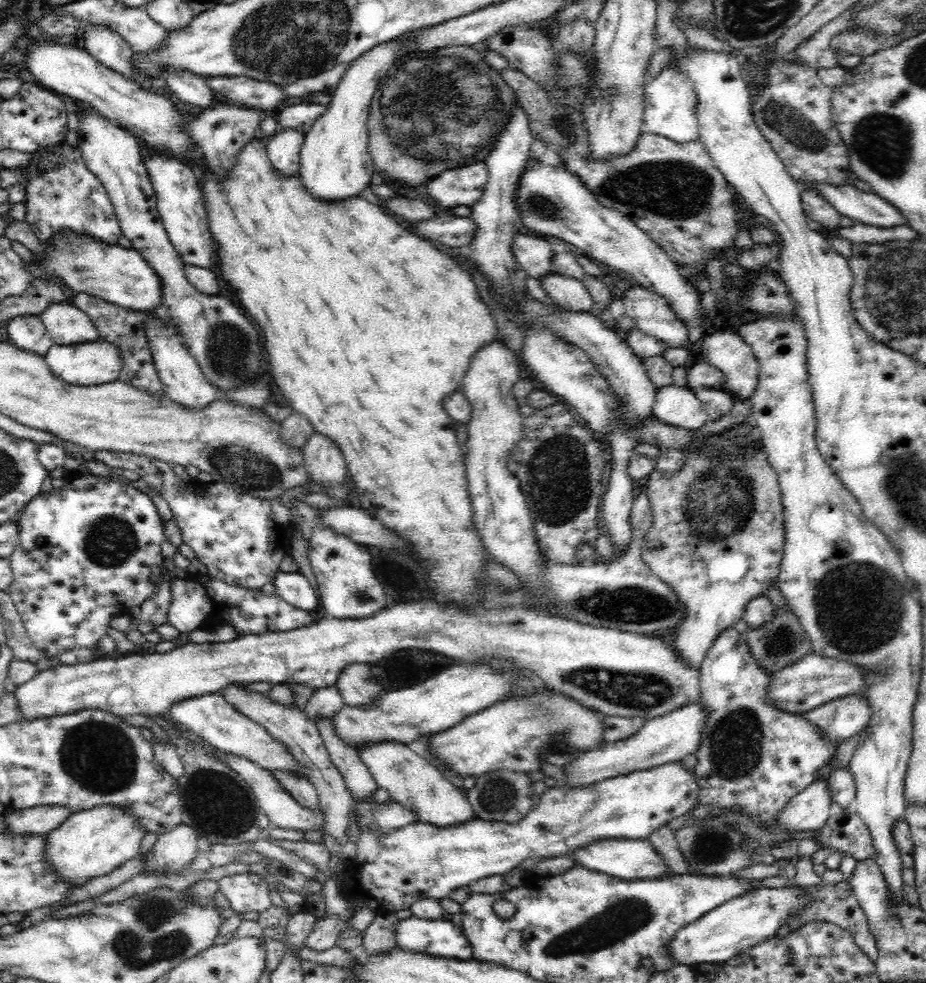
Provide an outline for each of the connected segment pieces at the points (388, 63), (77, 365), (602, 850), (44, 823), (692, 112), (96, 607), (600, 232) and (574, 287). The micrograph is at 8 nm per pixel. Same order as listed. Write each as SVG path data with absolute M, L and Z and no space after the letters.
M410 30L391 41L382 42L346 65L343 78L334 86L330 104L305 133L300 151L299 178L304 189L320 201L347 200L359 196L374 174L374 164L368 152L368 117L376 107L379 82L386 77L392 65L411 50L415 32Z
M99 337L95 342L80 345L53 345L45 355L49 369L68 385L92 386L114 382L119 378L123 362L120 349Z
M604 839L590 842L586 846L572 850L576 865L586 869L609 874L623 879L652 879L662 876L673 876L669 872L664 859L654 850L648 839Z
M42 805L14 811L4 823L8 831L20 835L48 835L71 816L71 808L62 805Z
M665 68L659 76L648 80L644 89L643 127L674 142L687 143L699 140L696 118L696 93L688 79L682 79L675 68Z
M65 475L63 481L57 483L51 492L42 491L36 494L34 498L24 507L17 520L19 530L19 543L15 550L10 554L11 569L13 570L12 584L8 587L8 593L15 604L16 610L22 619L26 632L30 640L36 645L38 651L42 652L45 658L54 658L62 651L67 651L72 647L80 649L96 648L98 640L107 634L110 628L110 620L122 612L127 612L134 606L141 604L148 598L152 597L156 591L156 586L162 581L163 564L166 559L162 556L161 542L165 540L163 535L162 518L152 500L141 491L138 491L128 484L116 482L112 478L103 475L70 476Z
M530 157L526 162L524 173L520 174L518 188L516 188L516 209L520 213L520 218L524 228L528 228L530 234L536 236L554 236L560 238L572 246L576 246L582 255L598 258L598 262L606 264L611 268L618 268L624 272L630 272L633 280L638 280L642 287L648 290L658 292L670 305L670 309L676 313L676 317L680 321L698 322L702 318L698 318L700 312L701 294L698 294L678 272L676 262L673 261L664 252L664 249L652 241L650 237L642 229L638 228L632 221L626 218L622 213L614 211L612 208L602 206L587 189L587 186L581 182L581 178L577 173L569 171L566 166L552 166L545 157L535 159Z
M551 272L543 276L540 283L558 308L584 313L594 311L595 303L580 280Z

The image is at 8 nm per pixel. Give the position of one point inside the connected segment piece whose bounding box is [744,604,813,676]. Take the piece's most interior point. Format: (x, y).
(781, 641)

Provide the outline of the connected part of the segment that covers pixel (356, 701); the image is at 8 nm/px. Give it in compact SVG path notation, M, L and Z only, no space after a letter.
M366 663L346 667L337 678L336 688L340 691L346 706L370 706L384 693L381 682L372 677L370 666Z

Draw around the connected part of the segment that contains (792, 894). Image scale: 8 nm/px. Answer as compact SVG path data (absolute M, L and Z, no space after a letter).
M790 881L782 888L760 888L750 893L741 895L729 902L724 902L724 905L718 906L710 912L704 914L694 922L688 923L685 927L676 931L671 943L668 946L668 953L671 953L673 960L678 964L714 963L726 962L740 951L749 949L750 947L765 941L770 935L773 935L784 924L788 924L788 920L792 917L803 913L808 907L812 906L814 897L808 891L810 887L797 886L793 881Z

